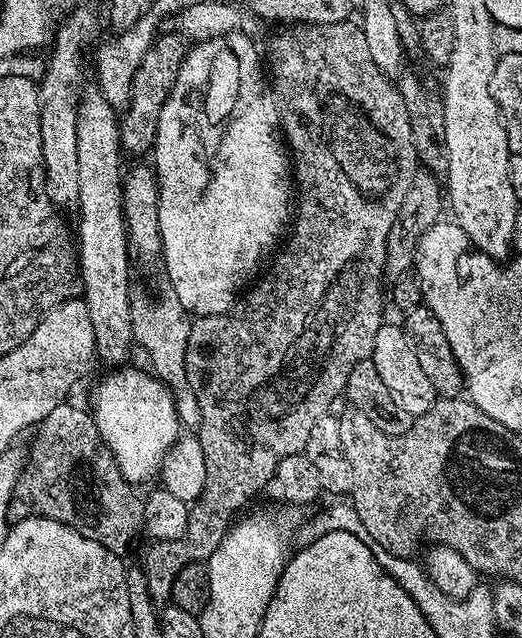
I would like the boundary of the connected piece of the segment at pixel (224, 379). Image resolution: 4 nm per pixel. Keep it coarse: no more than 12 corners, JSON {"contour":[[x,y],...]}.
{"contour":[[363,27],[269,74],[287,250],[192,321],[204,490],[156,604],[340,400],[385,325],[417,159]]}

